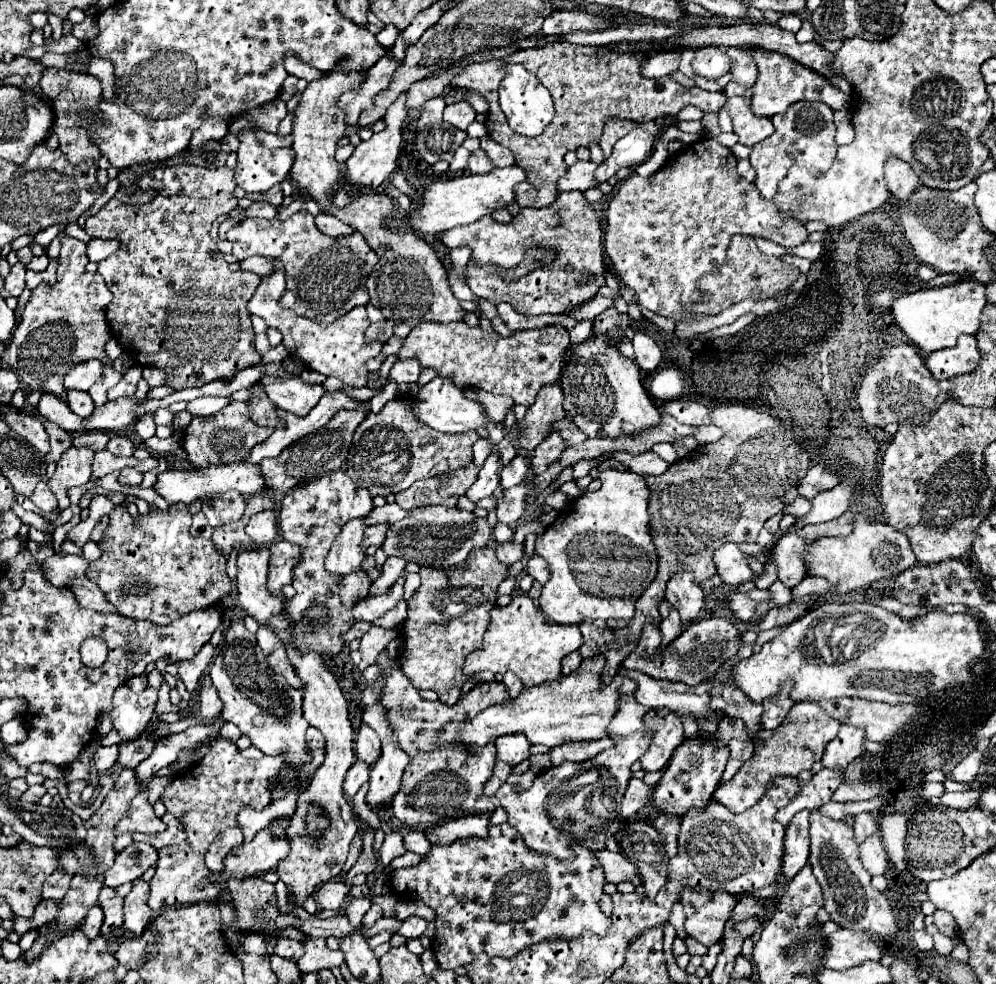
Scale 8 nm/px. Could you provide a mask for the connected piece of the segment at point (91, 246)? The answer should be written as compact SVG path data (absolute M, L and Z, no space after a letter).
M91 238L87 242L87 256L91 262L101 262L107 256L111 256L117 248L121 246L121 240L101 240L101 238Z

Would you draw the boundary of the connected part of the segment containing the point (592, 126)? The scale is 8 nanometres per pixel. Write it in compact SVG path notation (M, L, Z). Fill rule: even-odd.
M547 44L545 48L529 48L519 50L503 60L491 60L483 64L469 64L465 66L455 78L451 80L451 86L457 88L471 88L477 90L481 96L489 102L489 114L487 114L487 132L489 138L497 144L509 148L519 158L519 168L527 172L529 180L535 180L535 184L519 184L519 190L515 190L515 202L521 208L543 208L557 200L557 180L566 174L567 166L563 162L563 156L569 150L577 150L579 146L589 148L591 144L599 144L599 138L603 134L603 124L611 118L627 118L637 124L647 120L657 120L661 116L675 116L683 106L693 104L701 108L703 112L719 112L727 100L723 92L707 92L697 86L685 88L671 78L643 78L639 68L647 60L645 54L621 54L621 52L595 52L593 46L575 46L575 44ZM509 62L521 62L529 72L537 76L537 80L549 88L551 96L555 98L555 120L543 130L537 138L527 138L515 134L505 114L499 108L497 102L497 86L501 78L505 76L505 70L501 70L501 64Z

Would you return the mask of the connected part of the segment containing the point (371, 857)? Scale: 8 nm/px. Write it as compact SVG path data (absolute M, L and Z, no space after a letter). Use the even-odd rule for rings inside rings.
M371 830L361 832L363 836L364 853L358 858L355 865L350 869L346 876L346 882L351 881L359 873L369 874L377 867L377 858L373 853L374 834Z

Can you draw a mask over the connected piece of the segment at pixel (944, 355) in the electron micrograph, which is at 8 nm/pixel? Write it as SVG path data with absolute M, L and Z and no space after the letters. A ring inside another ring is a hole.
M959 336L955 348L945 348L939 352L933 352L925 358L927 368L937 380L945 380L957 374L973 372L979 364L979 350L975 336Z

